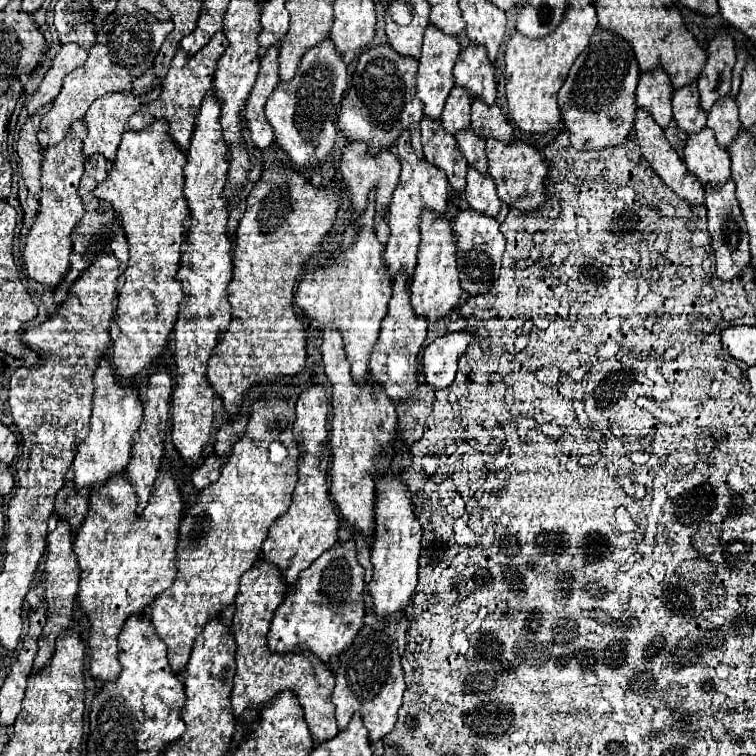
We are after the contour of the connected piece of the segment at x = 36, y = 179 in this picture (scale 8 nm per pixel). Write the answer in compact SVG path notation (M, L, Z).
M52 103L44 105L44 109L40 109L40 113L30 115L26 119L26 123L20 127L18 141L16 141L16 153L20 157L20 171L22 171L24 183L36 199L40 193L40 161L42 161L38 127L40 127L42 117L50 111L50 107L52 107Z

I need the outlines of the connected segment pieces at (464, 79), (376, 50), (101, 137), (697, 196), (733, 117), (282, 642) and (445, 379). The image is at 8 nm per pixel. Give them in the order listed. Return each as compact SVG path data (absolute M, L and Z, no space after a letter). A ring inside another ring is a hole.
M468 45L462 49L454 65L456 85L468 87L472 97L482 97L488 105L496 101L496 83L494 83L494 65L490 65L484 45Z
M382 43L372 49L366 49L356 65L352 75L352 87L342 99L342 111L338 117L338 127L350 139L360 139L370 145L376 153L380 149L390 149L402 129L408 129L412 135L414 153L422 155L420 143L420 121L424 103L416 97L416 69L418 61L414 57L400 55L392 45Z
M156 85L152 91L148 91L148 93L144 93L144 95L134 95L134 93L130 93L130 91L120 91L120 93L108 93L108 95L96 99L96 101L90 105L90 109L88 109L86 117L84 117L84 121L86 121L86 125L88 125L88 135L86 135L86 139L84 139L84 155L90 157L90 155L94 155L94 153L102 153L102 155L108 157L108 161L114 161L114 159L116 159L118 143L120 143L120 139L122 139L122 133L124 133L126 127L128 127L128 117L130 117L132 113L136 113L146 101L156 99L156 97L160 95L160 89L162 89L162 85Z
M644 109L636 111L636 121L634 121L634 131L636 131L636 141L640 145L640 151L644 155L644 159L650 163L650 167L658 173L658 177L662 177L662 181L684 201L692 203L692 205L700 205L704 201L704 187L700 185L700 181L696 177L692 177L692 173L688 171L688 167L684 165L684 161L680 161L678 153L670 147L670 143L664 137L664 129L652 119L650 113L646 113Z
M732 95L720 97L712 111L708 113L708 123L706 123L714 133L718 143L728 149L728 145L734 141L736 133L740 131L740 121L738 121L738 105Z
M338 541L324 557L318 557L304 573L300 573L296 585L288 589L286 599L282 605L276 609L270 631L268 631L268 645L272 651L300 651L300 649L310 649L318 659L328 663L334 655L342 653L356 633L364 625L364 567L356 559L356 547L354 541Z
M468 331L448 333L444 337L438 337L424 349L422 353L424 377L434 391L440 391L452 385L456 375L456 363L460 355L466 351L470 339L472 335Z

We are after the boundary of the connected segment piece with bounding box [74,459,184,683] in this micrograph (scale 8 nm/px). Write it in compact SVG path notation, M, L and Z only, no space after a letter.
M162 459L160 475L150 493L148 507L138 515L138 495L126 471L110 477L100 485L88 503L88 513L76 533L74 553L80 565L80 591L76 603L90 619L90 667L98 681L116 681L118 663L118 633L130 615L144 613L146 607L176 577L176 547L182 521L182 497L172 475L172 461Z

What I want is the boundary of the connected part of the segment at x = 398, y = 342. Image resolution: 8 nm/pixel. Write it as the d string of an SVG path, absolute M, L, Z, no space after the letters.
M400 271L394 277L394 293L388 303L388 315L382 321L380 337L372 349L370 357L370 375L380 381L376 387L384 387L386 395L392 399L404 401L408 395L412 395L418 387L416 383L416 371L418 371L418 353L422 349L422 343L426 339L426 317L420 317L414 313L410 305L410 289L408 289L408 275Z

